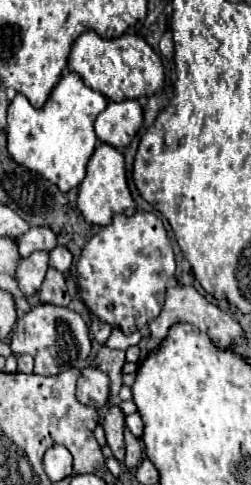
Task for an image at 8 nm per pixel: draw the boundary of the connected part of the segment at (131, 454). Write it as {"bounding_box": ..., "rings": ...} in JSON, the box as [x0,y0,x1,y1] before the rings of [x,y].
{"bounding_box":[124,427,142,469],"rings":[[[128,427],[124,429],[124,441],[126,441],[126,461],[124,463],[128,469],[134,469],[140,463],[140,453],[142,453],[140,441],[130,433]]]}

